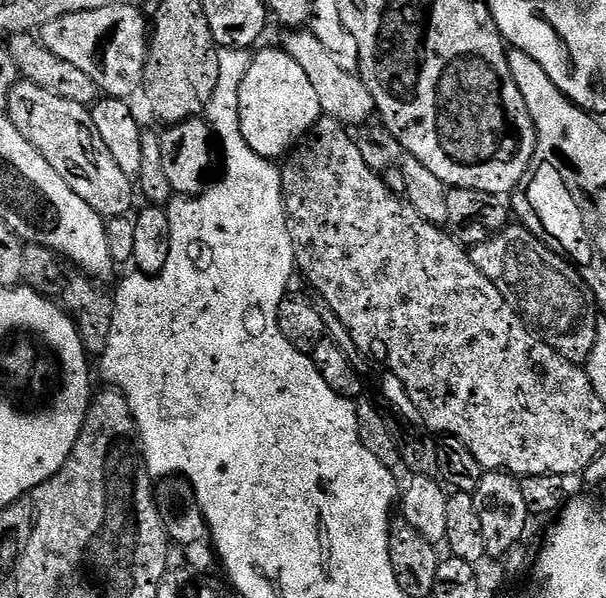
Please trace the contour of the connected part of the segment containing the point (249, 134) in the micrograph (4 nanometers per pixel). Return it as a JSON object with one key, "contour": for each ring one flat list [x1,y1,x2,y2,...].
{"contour":[[267,47,258,51,239,79,239,131,255,153,279,161,315,126,323,110,305,69,287,50]]}

